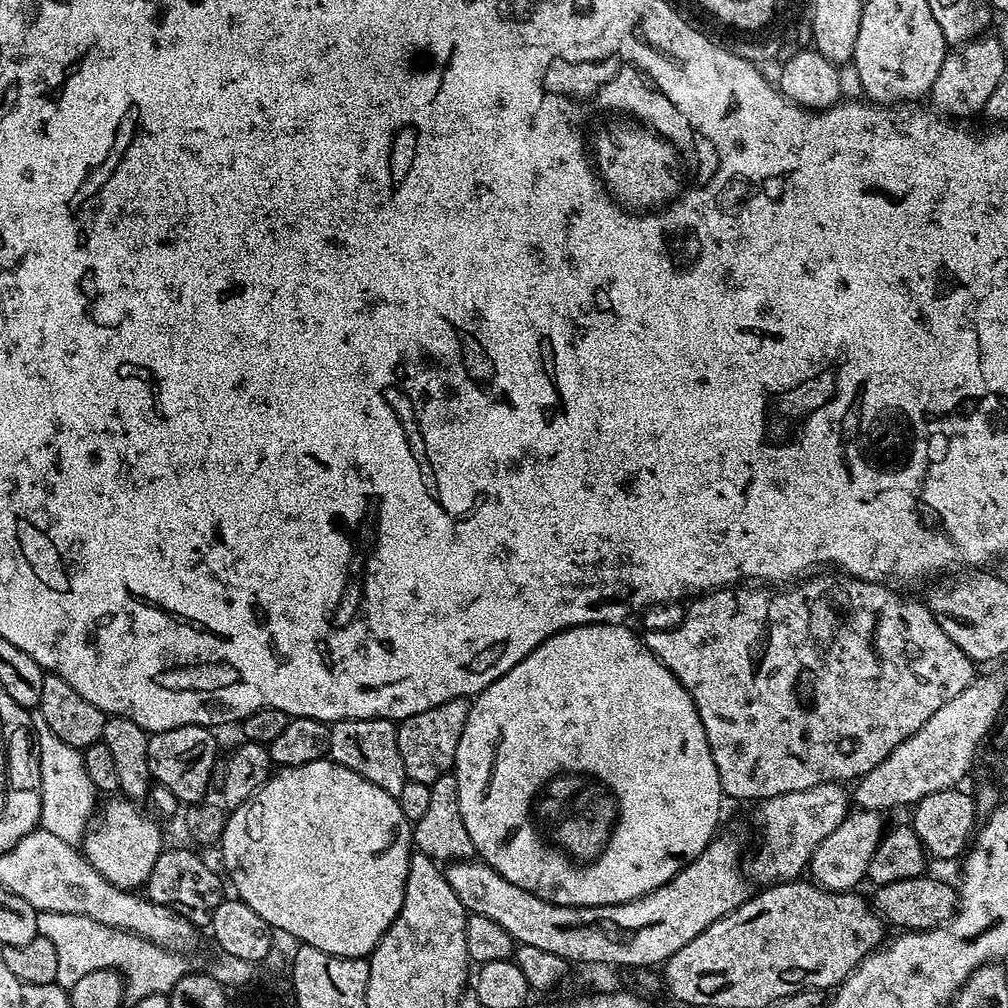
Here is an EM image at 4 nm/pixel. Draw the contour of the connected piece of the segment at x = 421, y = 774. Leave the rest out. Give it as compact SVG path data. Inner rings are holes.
M454 698L450 702L442 702L442 706L422 710L422 714L414 714L399 721L396 730L398 754L402 754L402 766L409 780L430 786L455 769L458 738L462 738L462 726L466 726L466 718L471 709L471 703L467 699Z

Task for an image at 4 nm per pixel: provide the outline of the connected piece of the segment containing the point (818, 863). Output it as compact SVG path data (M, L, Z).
M849 811L842 826L838 826L838 830L825 838L818 850L814 850L810 861L811 879L829 892L851 892L857 887L855 884L865 883L874 850L878 850L886 831L884 819L878 812Z

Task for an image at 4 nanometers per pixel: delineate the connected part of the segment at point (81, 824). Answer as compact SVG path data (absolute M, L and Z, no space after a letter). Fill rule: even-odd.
M39 710L32 712L32 730L34 744L40 757L40 797L42 810L40 824L43 831L62 838L62 842L76 846L84 839L97 811L98 793L94 782L90 782L84 765L84 754L81 749L70 746L46 726L46 718L42 718Z

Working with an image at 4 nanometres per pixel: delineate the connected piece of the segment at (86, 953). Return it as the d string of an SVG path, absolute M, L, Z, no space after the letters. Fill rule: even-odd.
M37 912L38 933L41 936L50 938L54 942L54 951L58 953L58 978L56 983L65 990L71 990L74 982L82 978L85 974L90 974L90 970L106 970L112 968L124 977L124 994L129 1001L135 1002L146 998L150 994L167 994L172 987L180 981L189 971L185 957L179 952L171 952L154 942L144 940L136 936L133 932L124 932L120 928L111 928L102 922L94 922L94 918L86 918L78 914L58 914L57 912Z

